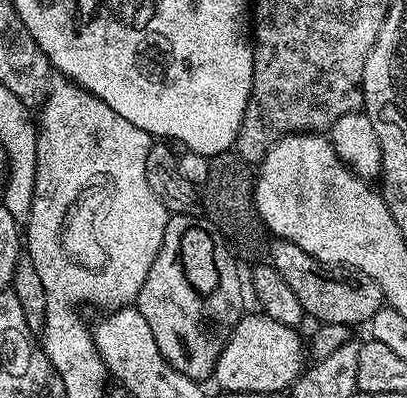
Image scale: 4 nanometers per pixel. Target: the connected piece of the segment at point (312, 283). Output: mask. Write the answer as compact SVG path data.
M288 244L277 246L274 259L277 260L274 269L279 272L280 278L292 293L296 294L305 315L310 318L315 316L318 322L366 326L376 314L376 310L384 307L380 286L376 286L376 282L372 282L372 278L368 278L363 272L343 270L319 260L310 260L308 256L302 255L302 252Z

